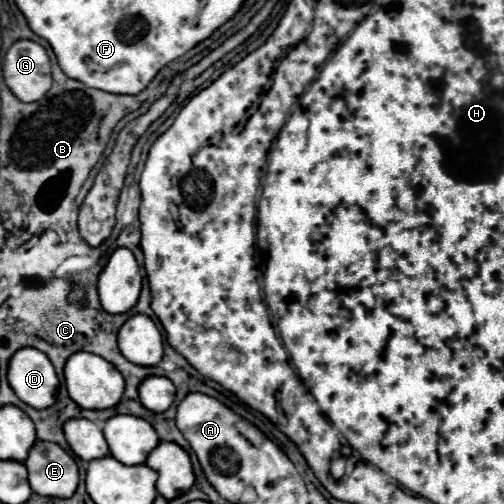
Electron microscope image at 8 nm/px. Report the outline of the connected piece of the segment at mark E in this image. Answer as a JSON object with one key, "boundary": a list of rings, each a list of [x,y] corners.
{"boundary":[[[37,440],[25,460],[29,486],[41,496],[69,498],[77,490],[79,472],[75,460],[55,442]]]}

